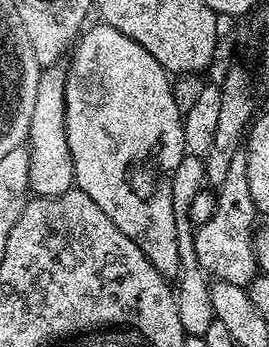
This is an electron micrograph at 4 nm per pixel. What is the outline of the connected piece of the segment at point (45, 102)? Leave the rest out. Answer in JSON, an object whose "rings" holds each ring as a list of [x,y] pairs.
{"rings":[[[40,78],[37,85],[37,105],[33,107],[33,121],[29,125],[27,143],[31,152],[29,181],[36,196],[60,195],[72,190],[75,174],[73,161],[65,133],[65,101],[63,100],[63,79]]]}

